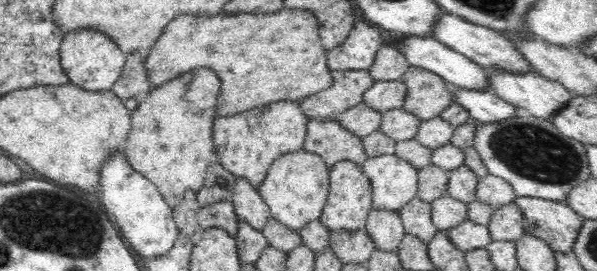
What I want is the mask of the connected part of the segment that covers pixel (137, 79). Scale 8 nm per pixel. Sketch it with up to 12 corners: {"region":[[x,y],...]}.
{"region":[[146,52],[126,54],[119,79],[110,87],[119,99],[151,90]]}

